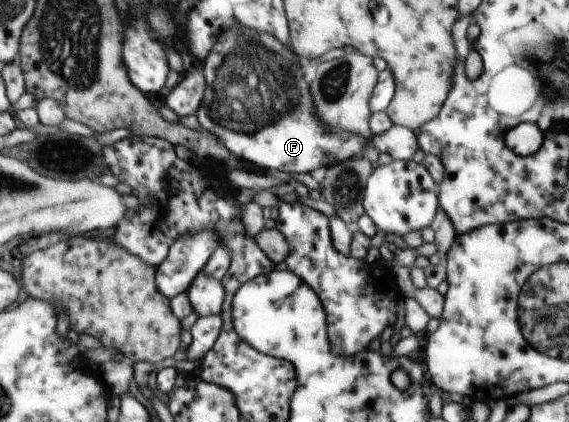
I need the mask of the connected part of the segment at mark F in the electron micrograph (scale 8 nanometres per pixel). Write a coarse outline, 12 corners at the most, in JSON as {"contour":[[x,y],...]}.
{"contour":[[221,32],[194,114],[235,160],[309,174],[365,143],[408,161],[411,129],[332,130],[304,63],[271,34]]}

